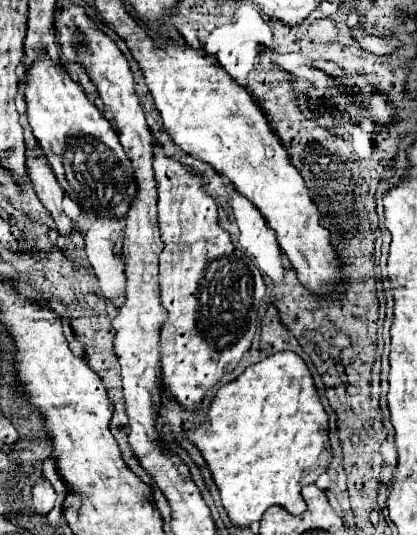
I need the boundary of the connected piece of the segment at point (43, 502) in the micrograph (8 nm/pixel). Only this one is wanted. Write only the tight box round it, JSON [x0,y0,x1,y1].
[33,477,55,515]

